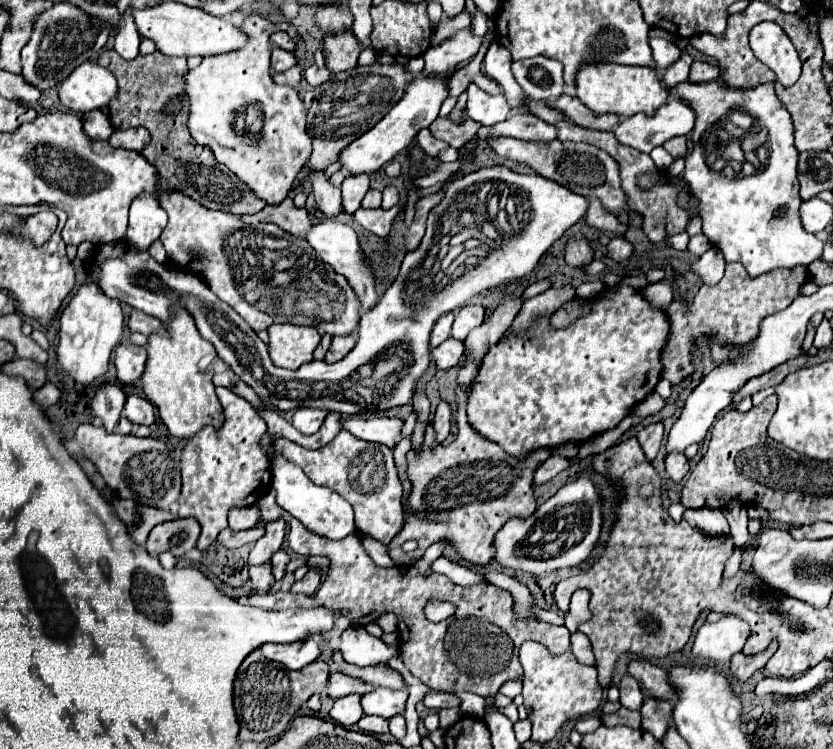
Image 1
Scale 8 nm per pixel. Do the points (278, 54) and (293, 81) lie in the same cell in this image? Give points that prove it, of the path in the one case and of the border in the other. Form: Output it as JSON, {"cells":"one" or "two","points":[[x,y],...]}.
{"cells":"two","points":[[272,72],[282,73],[283,71],[288,71],[289,69],[292,69],[295,65],[298,65]]}

